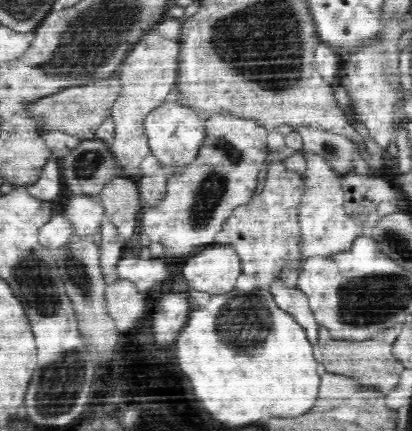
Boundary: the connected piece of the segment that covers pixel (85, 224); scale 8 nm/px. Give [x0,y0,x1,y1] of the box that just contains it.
[62,194,104,236]

